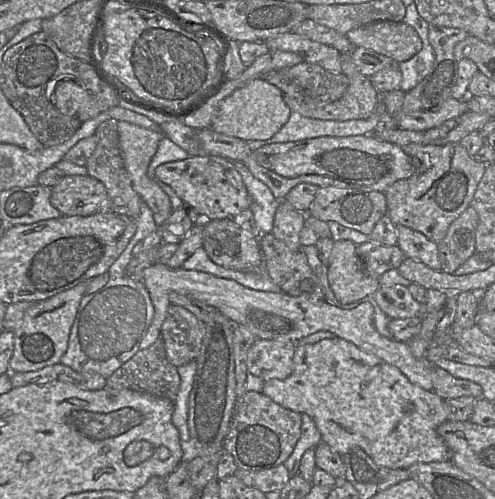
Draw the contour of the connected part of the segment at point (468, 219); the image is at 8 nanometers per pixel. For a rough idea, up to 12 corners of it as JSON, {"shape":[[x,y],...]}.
{"shape":[[469,206],[437,243],[441,270],[476,254],[478,214]]}

